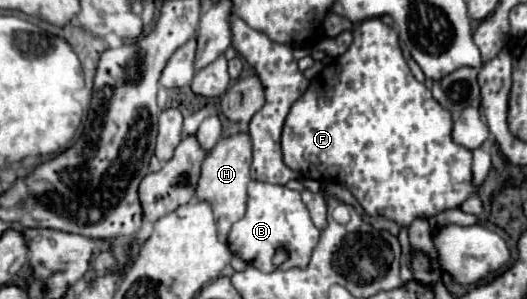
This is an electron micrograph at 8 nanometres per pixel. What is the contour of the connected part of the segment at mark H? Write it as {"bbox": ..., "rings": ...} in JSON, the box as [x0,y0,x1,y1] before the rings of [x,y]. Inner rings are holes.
{"bbox":[196,133,252,243],"rings":[[[238,133],[234,137],[220,139],[216,147],[206,155],[202,163],[202,173],[196,187],[196,199],[210,203],[214,219],[218,223],[218,239],[226,243],[230,227],[244,217],[248,203],[248,181],[250,181],[250,163],[252,163],[252,141],[248,133]]]}

